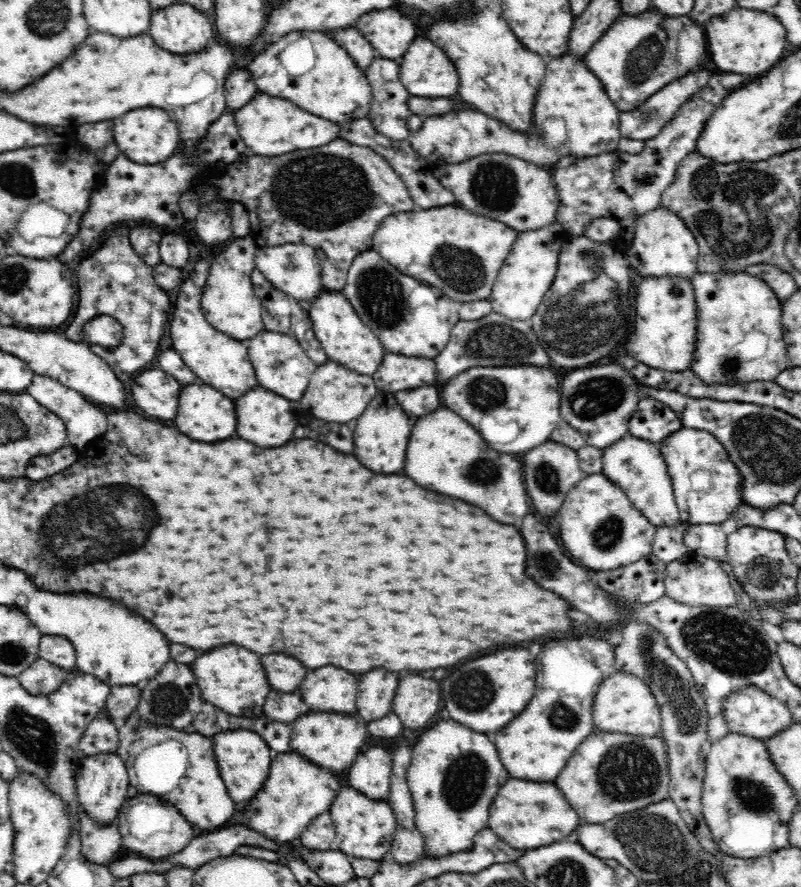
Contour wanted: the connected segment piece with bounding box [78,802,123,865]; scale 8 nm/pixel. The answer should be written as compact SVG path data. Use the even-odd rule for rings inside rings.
M79 802L78 823L82 859L87 858L90 862L107 865L123 851L122 836L117 823L115 821L108 826L98 826L83 810L84 807Z

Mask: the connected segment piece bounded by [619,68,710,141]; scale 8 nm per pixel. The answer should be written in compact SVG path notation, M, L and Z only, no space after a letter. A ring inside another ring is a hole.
M699 68L697 71L692 71L690 74L684 75L682 78L669 82L664 89L655 92L642 102L638 108L630 110L630 112L621 112L619 114L619 131L622 138L632 138L632 140L643 140L654 138L662 129L663 126L670 123L672 118L678 112L678 109L689 99L693 94L702 90L708 85L710 80L710 72L706 68Z

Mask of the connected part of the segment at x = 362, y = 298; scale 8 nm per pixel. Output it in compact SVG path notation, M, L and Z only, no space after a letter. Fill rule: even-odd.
M373 248L358 254L352 260L352 264L348 268L346 286L341 292L355 308L355 312L364 324L370 327L372 332L380 339L386 352L393 354L434 359L443 352L448 340L450 340L450 332L454 328L454 324L460 321L460 303L446 297L440 289L424 286L419 280L402 274Z

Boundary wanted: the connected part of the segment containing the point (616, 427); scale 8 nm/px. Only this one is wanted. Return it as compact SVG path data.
M613 362L576 369L562 380L562 420L578 431L588 445L606 448L628 434L631 414L642 398L637 390L638 385L640 382L629 370Z

